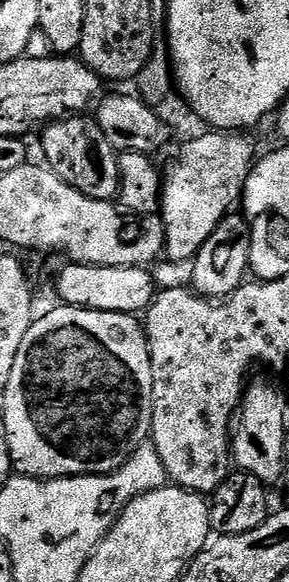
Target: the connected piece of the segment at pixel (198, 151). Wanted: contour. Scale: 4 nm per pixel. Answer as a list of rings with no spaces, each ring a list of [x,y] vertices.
[[[209,130],[205,134],[205,138],[186,141],[182,145],[183,149],[176,154],[175,161],[168,166],[167,172],[165,168],[161,197],[161,219],[167,239],[166,259],[194,261],[201,246],[205,246],[205,242],[209,242],[209,234],[213,234],[213,230],[217,230],[221,221],[234,209],[231,208],[234,204],[236,207],[257,159],[255,144],[247,136],[250,135],[232,134],[227,130]]]

